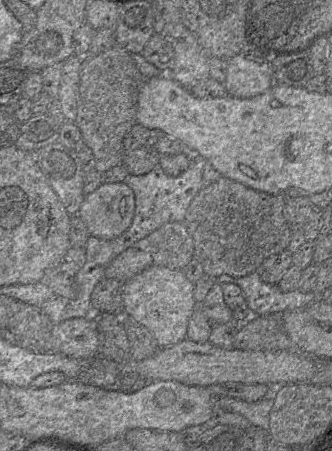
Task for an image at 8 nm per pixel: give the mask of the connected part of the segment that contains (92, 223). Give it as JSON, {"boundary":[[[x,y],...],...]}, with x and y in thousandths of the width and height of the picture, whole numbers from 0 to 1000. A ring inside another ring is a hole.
{"boundary":[[[310,406],[256,435],[232,472],[274,523],[337,532],[370,519],[398,497],[407,437],[377,406]]]}

